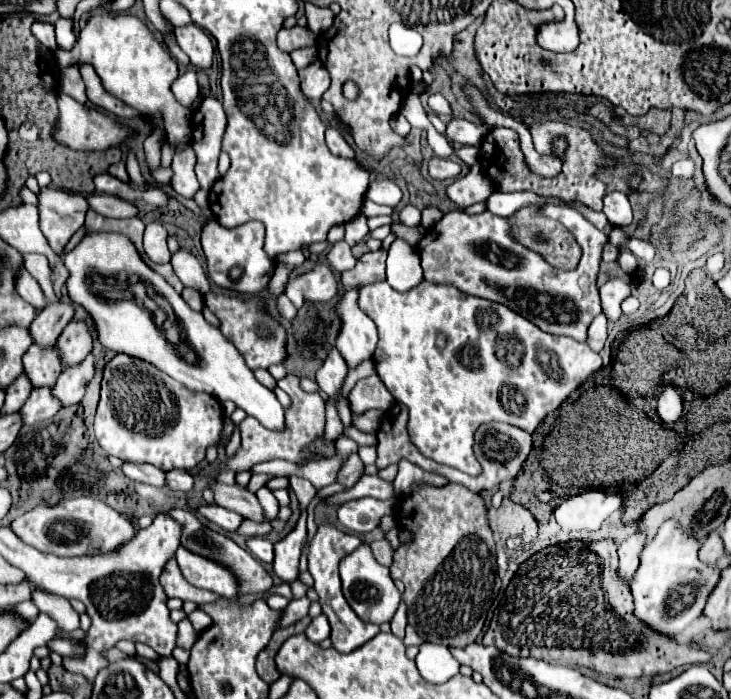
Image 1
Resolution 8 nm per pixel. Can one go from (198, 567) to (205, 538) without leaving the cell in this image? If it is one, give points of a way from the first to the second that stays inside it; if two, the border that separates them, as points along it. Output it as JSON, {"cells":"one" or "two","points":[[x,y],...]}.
{"cells":"two","points":[[181,545],[191,550],[194,554],[210,558],[210,560],[219,562],[233,571],[240,581],[239,596]]}

